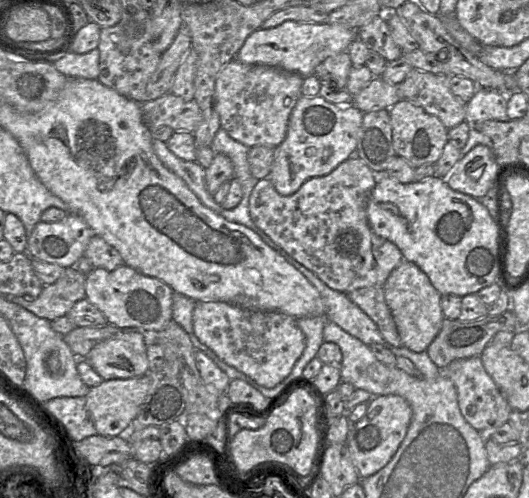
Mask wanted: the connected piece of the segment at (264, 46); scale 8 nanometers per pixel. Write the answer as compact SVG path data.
M288 20L270 29L254 31L246 38L236 59L244 64L278 67L305 78L313 75L315 68L328 57L347 51L356 38L358 38L357 30L339 24Z

